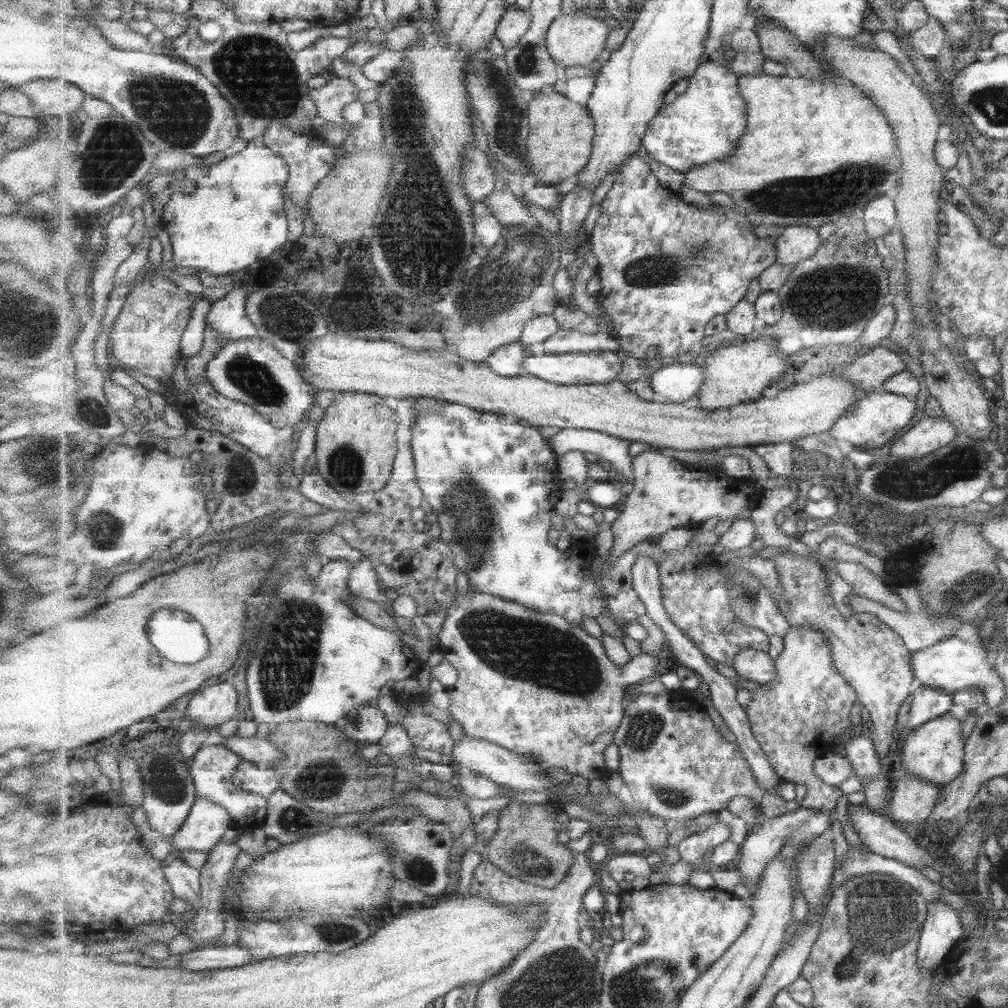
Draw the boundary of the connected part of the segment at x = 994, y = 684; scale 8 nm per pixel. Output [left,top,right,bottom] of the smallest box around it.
[912,635,1005,708]

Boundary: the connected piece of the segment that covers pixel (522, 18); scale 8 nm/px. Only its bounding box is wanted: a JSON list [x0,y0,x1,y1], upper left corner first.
[496,7,532,50]

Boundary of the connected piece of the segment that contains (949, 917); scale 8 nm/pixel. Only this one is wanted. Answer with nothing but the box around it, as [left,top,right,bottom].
[917,901,962,972]

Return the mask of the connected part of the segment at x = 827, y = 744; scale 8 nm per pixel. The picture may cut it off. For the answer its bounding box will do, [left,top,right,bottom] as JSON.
[746,627,858,814]

